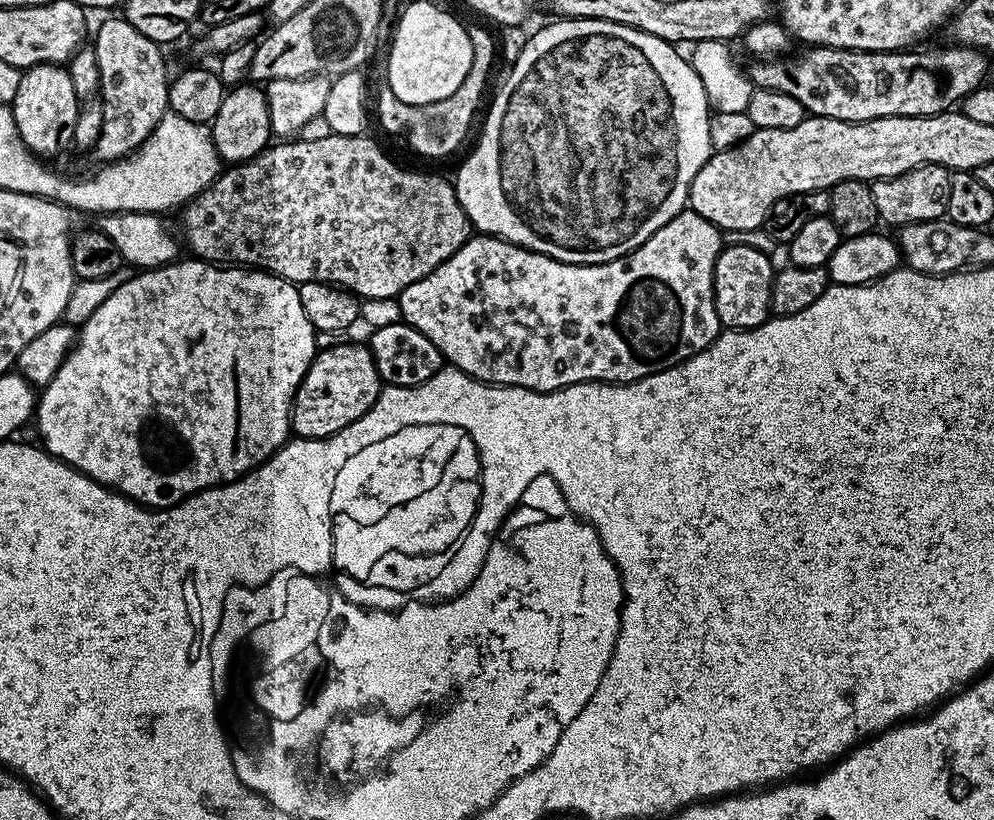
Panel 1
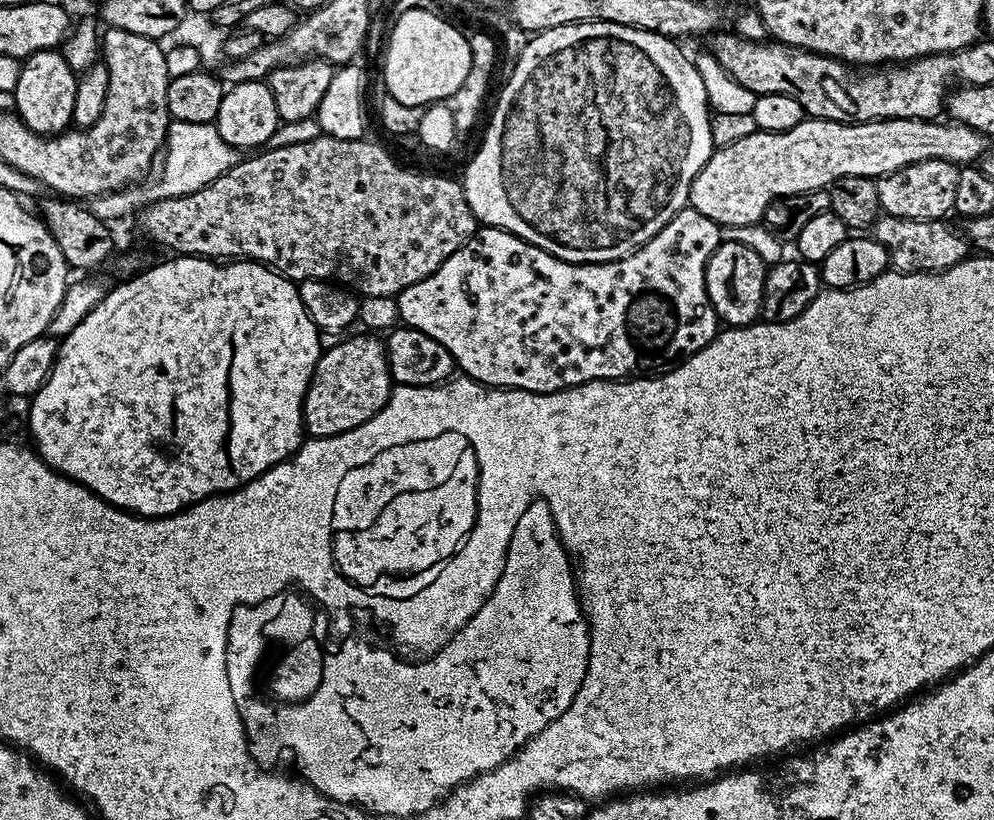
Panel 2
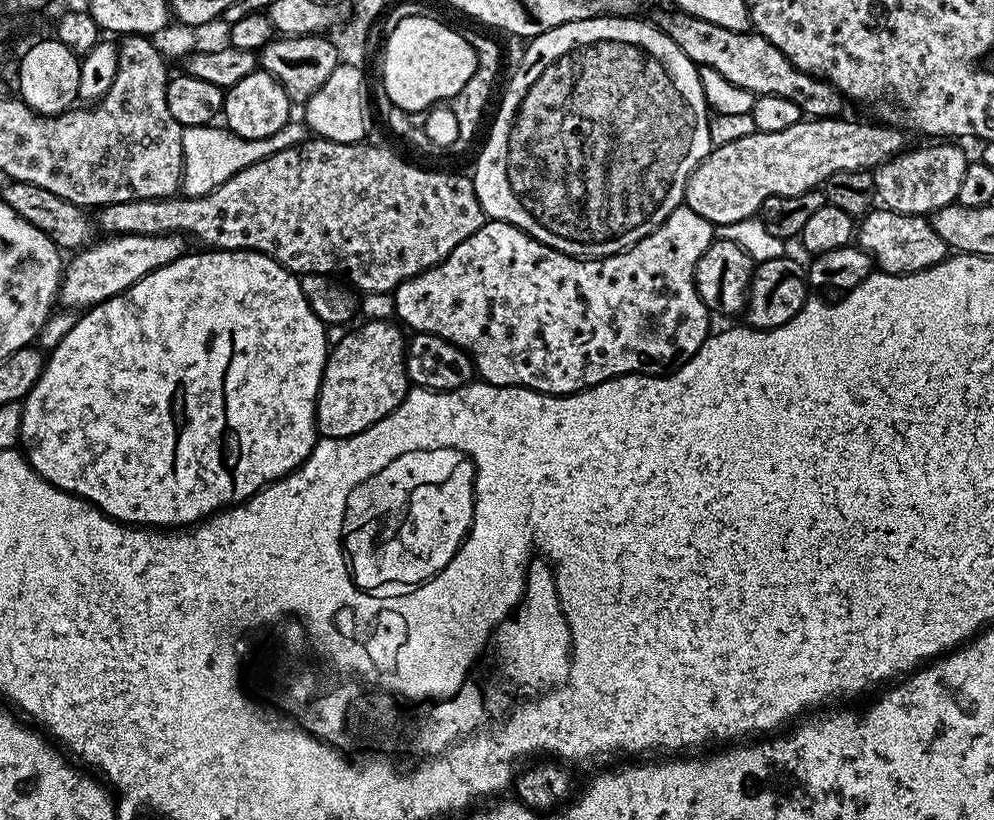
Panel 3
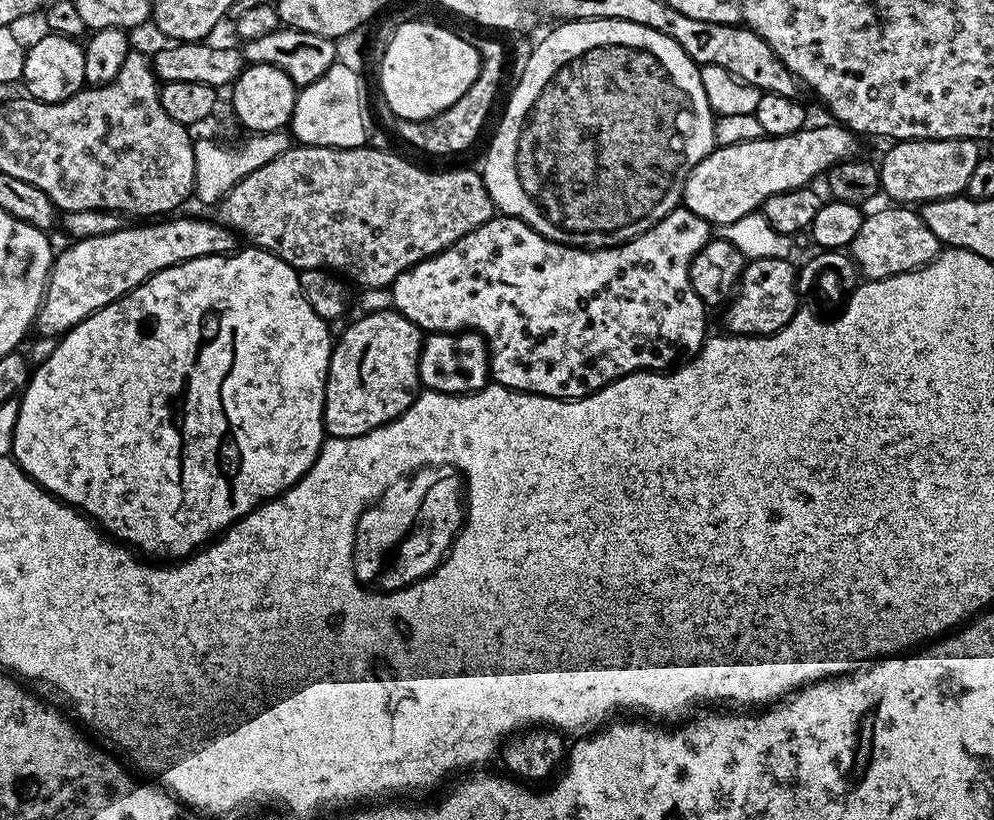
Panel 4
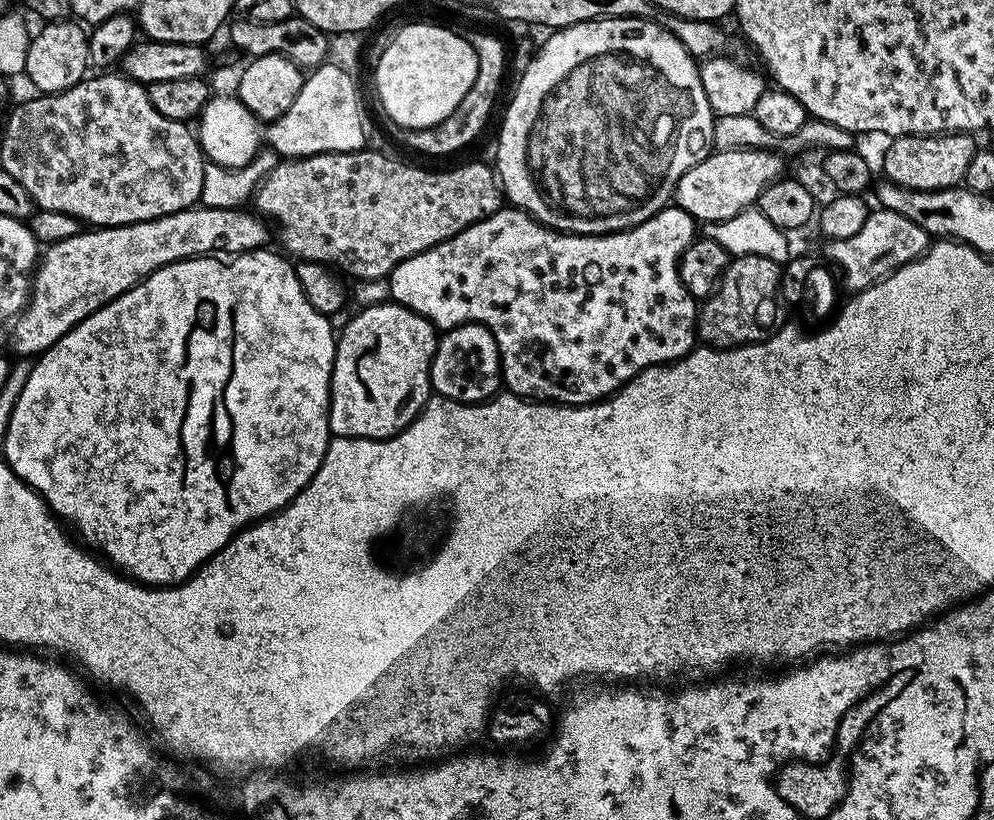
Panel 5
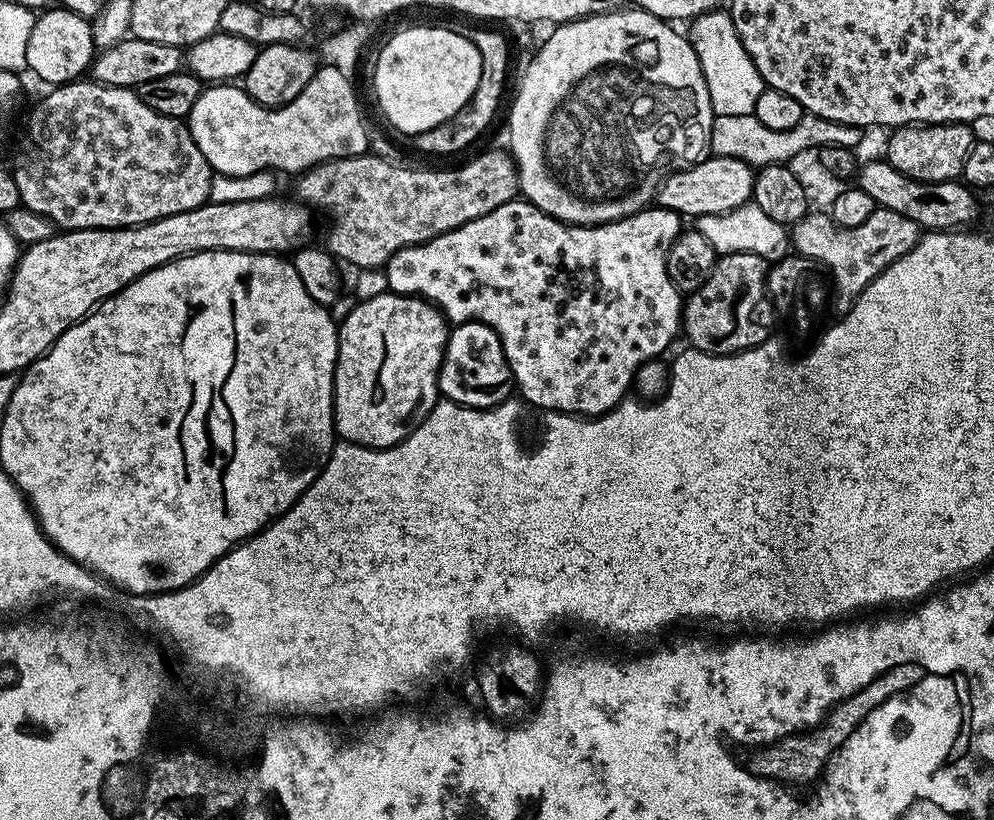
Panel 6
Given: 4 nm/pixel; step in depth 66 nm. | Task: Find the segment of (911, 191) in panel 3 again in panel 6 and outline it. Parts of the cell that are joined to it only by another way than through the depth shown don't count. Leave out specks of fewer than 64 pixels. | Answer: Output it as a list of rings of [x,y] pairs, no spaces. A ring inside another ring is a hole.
[[[907,124],[905,128],[895,129],[888,140],[886,159],[902,174],[922,182],[942,182],[955,180],[963,173],[966,154],[970,154],[974,143],[973,129],[967,124]]]

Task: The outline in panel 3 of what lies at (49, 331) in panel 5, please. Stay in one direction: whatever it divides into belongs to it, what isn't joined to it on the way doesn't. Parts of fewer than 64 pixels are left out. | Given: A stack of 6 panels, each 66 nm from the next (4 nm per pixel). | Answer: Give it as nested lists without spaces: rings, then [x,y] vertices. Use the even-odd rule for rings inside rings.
[[[179,234],[167,236],[109,235],[104,241],[93,242],[80,249],[63,265],[58,300],[65,309],[87,310],[112,296],[118,296],[134,286],[146,274],[174,262],[185,255],[185,237]]]

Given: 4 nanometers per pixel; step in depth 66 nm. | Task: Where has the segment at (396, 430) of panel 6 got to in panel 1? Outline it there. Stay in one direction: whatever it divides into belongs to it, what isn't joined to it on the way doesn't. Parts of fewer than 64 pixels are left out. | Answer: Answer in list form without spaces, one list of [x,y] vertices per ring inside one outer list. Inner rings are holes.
[[[341,342],[330,349],[317,351],[315,358],[312,359],[312,365],[306,370],[306,374],[294,394],[291,431],[297,437],[306,440],[324,440],[328,436],[333,436],[335,432],[340,432],[346,426],[358,422],[358,418],[362,418],[366,414],[366,410],[370,410],[370,406],[374,406],[374,402],[380,396],[381,387],[382,381],[374,366],[372,351],[363,343]]]

